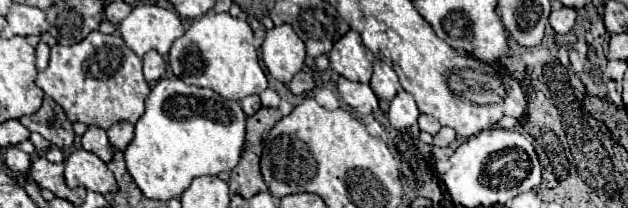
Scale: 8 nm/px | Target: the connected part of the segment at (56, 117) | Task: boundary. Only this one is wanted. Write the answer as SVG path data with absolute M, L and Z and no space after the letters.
M45 97L41 109L29 117L21 117L19 123L25 125L29 131L37 131L49 143L53 143L61 149L69 147L75 137L73 123L69 121L65 111L51 97Z

